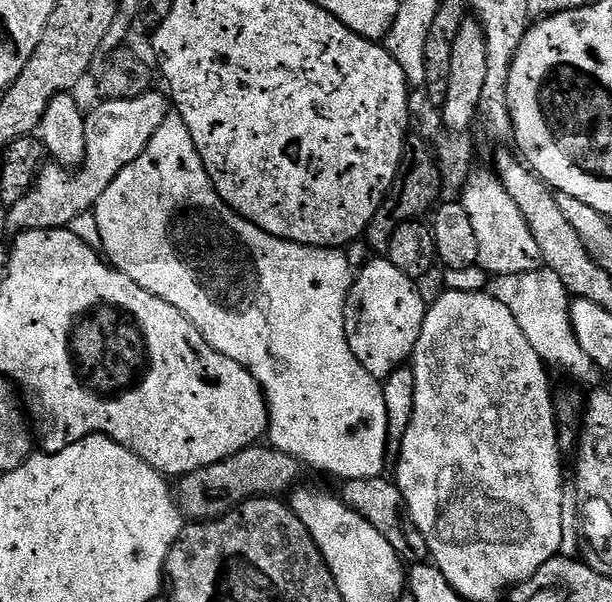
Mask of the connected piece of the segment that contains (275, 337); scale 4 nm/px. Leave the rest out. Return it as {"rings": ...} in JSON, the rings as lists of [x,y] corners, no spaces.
{"rings":[[[170,113],[170,115],[167,116],[163,121],[163,125],[159,125],[159,129],[155,129],[155,137],[151,137],[147,149],[143,153],[139,153],[139,157],[135,157],[135,161],[131,161],[131,165],[127,165],[123,169],[123,173],[119,173],[119,177],[115,177],[115,181],[111,181],[111,185],[107,185],[107,193],[103,193],[103,197],[99,197],[95,214],[99,221],[99,237],[101,238],[100,250],[103,252],[104,258],[108,260],[112,266],[116,267],[117,270],[122,271],[127,277],[131,277],[131,281],[135,281],[135,285],[147,289],[147,293],[155,293],[155,297],[159,297],[163,301],[175,305],[175,309],[179,309],[179,313],[183,313],[183,317],[187,317],[187,321],[191,321],[191,325],[195,325],[195,329],[199,329],[199,333],[203,333],[203,337],[207,341],[207,345],[211,345],[211,349],[223,353],[223,357],[231,357],[231,361],[239,361],[239,365],[243,365],[243,369],[247,369],[247,373],[251,373],[251,377],[255,377],[255,381],[259,381],[261,391],[265,394],[265,401],[269,404],[269,429],[267,439],[274,451],[282,451],[291,457],[295,457],[298,463],[304,465],[306,468],[318,467],[319,470],[326,471],[327,474],[334,475],[335,478],[341,479],[340,481],[348,481],[350,479],[380,479],[386,474],[385,455],[387,456],[387,452],[389,451],[389,430],[387,429],[387,405],[383,401],[383,389],[381,388],[382,380],[371,377],[371,373],[367,373],[367,369],[363,369],[363,365],[359,365],[359,361],[355,361],[355,353],[351,353],[351,345],[347,345],[347,333],[345,332],[345,302],[349,296],[350,289],[353,288],[355,271],[365,267],[373,257],[369,243],[366,242],[364,238],[354,239],[341,250],[335,247],[308,247],[302,243],[292,243],[286,239],[275,237],[263,229],[259,229],[254,223],[247,221],[239,213],[235,213],[219,197],[219,193],[213,188],[211,177],[199,157],[199,149],[195,149],[195,141],[191,141],[191,133],[187,129],[183,117],[176,113]]]}

